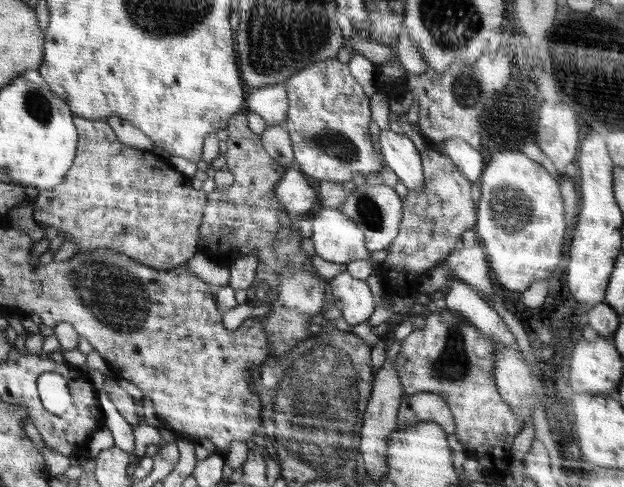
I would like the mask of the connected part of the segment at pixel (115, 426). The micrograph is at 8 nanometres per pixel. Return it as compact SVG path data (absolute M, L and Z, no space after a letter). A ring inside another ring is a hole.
M104 389L99 390L98 398L102 404L102 412L106 414L106 428L112 433L115 445L121 451L134 452L133 426L118 412Z

